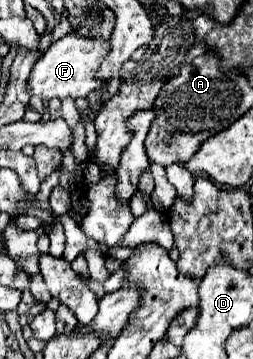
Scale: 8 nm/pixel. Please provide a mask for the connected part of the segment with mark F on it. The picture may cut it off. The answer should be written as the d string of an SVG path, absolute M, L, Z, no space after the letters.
M71 32L63 38L59 38L57 42L53 42L49 46L49 50L43 54L41 60L35 62L31 76L29 76L29 88L33 92L33 96L43 98L43 100L51 100L51 98L85 98L91 90L95 88L103 88L107 84L107 80L99 80L97 78L97 70L101 66L101 62L107 58L111 50L111 38L93 38L93 36L81 36L77 32Z

